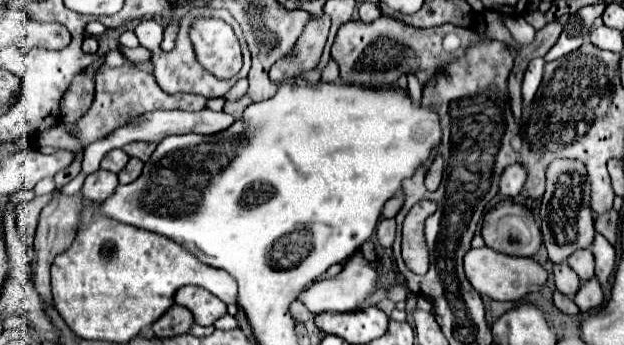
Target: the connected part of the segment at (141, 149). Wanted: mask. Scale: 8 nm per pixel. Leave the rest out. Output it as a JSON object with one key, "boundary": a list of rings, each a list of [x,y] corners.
{"boundary":[[[129,143],[129,145],[125,145],[125,147],[121,147],[129,157],[137,157],[137,159],[141,159],[143,163],[145,161],[149,161],[149,157],[151,157],[151,153],[155,151],[155,143]]]}

